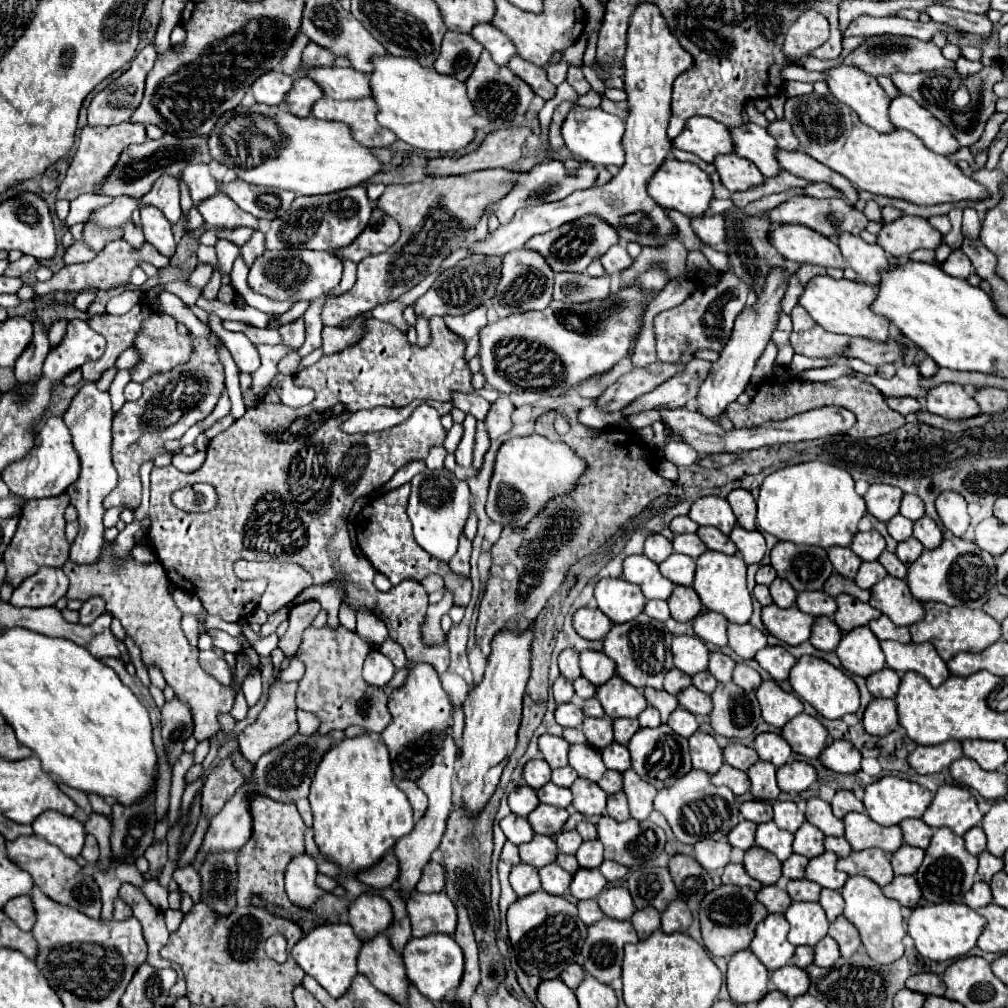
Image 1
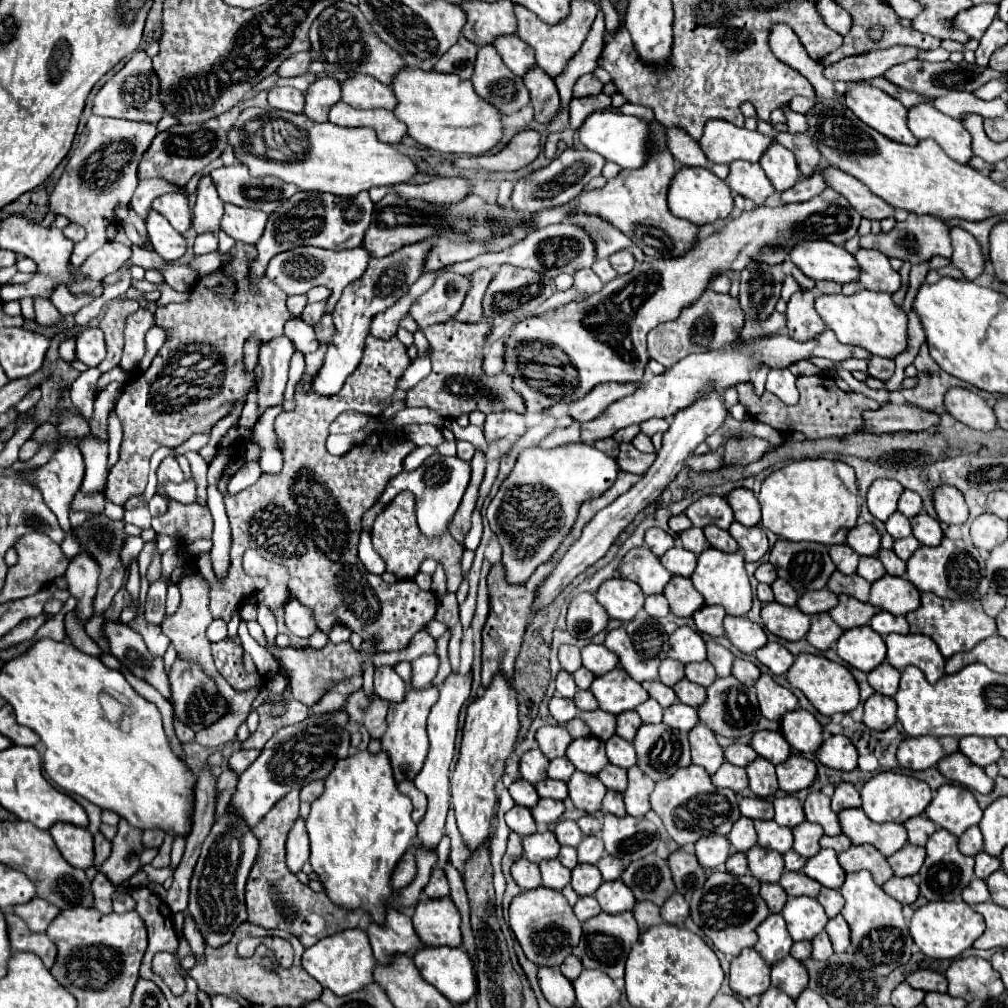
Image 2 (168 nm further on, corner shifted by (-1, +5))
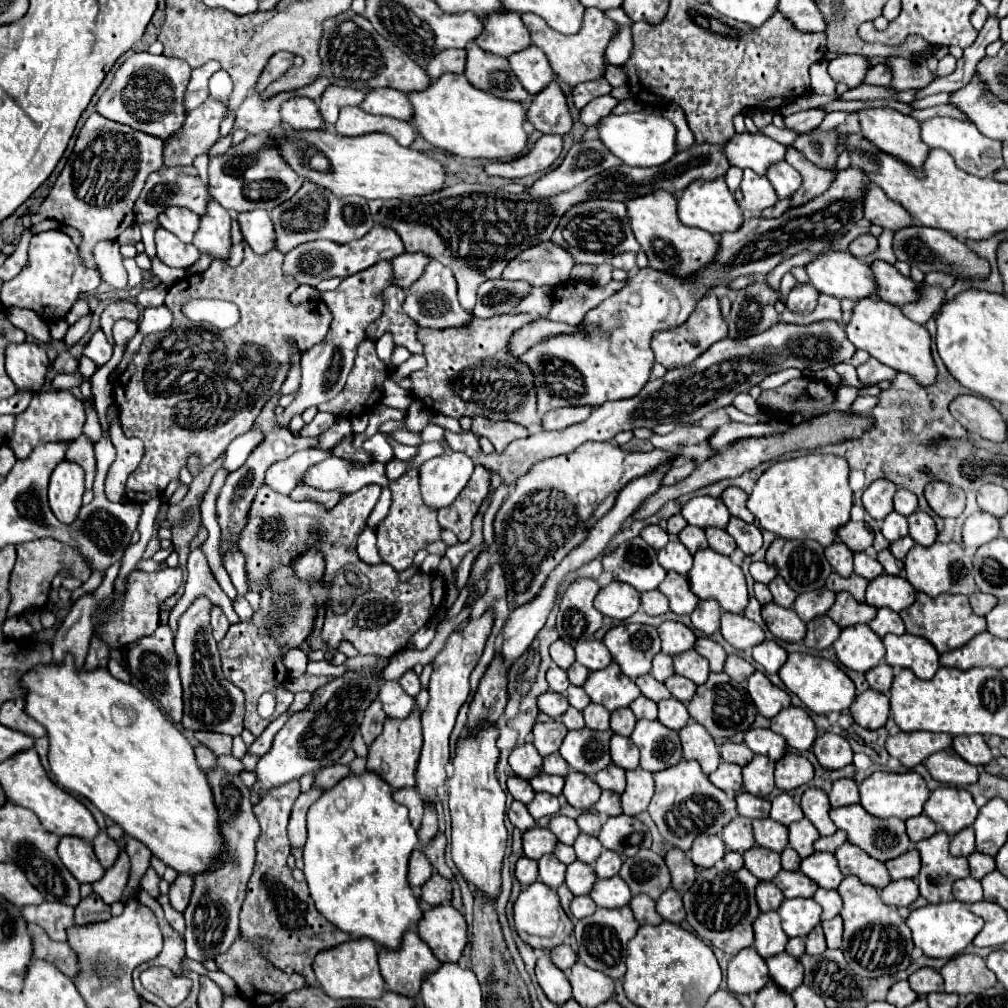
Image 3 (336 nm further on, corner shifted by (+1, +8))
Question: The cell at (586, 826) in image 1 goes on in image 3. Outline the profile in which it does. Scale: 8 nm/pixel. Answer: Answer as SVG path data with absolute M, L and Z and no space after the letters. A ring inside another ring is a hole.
M583 812L579 818L577 818L577 824L581 828L581 832L589 834L589 836L597 836L599 830L601 830L601 818L593 812Z

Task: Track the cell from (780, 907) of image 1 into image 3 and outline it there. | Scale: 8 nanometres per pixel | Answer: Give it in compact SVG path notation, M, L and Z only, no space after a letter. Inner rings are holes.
M759 882L755 896L757 896L757 904L759 904L761 912L779 910L781 902L785 900L783 892L781 892L773 882Z

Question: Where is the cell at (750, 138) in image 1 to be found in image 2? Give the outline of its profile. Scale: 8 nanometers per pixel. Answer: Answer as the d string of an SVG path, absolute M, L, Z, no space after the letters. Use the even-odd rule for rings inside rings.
M779 143L769 147L769 151L765 151L759 165L765 169L765 175L779 193L791 189L801 177L795 155L789 149L781 147Z

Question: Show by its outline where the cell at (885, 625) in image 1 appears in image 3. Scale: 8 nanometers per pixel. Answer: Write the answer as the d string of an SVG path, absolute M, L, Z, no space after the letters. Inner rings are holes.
M879 608L877 616L869 622L871 630L877 632L881 638L885 634L905 634L905 626L903 626L903 620L901 616L895 612L895 610L889 610L889 608Z

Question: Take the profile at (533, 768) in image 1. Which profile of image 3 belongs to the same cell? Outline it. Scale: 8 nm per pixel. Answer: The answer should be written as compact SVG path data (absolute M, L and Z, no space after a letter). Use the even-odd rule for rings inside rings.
M523 744L519 748L515 748L509 756L509 764L513 768L513 772L519 778L531 780L533 776L541 774L541 766L543 766L543 758L539 756L539 752L533 748L533 744Z

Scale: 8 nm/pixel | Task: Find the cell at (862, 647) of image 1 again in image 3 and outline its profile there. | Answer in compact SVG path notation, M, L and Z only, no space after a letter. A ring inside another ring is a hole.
M867 624L843 628L833 648L837 660L849 670L857 672L867 672L875 668L879 660L885 656L883 640Z

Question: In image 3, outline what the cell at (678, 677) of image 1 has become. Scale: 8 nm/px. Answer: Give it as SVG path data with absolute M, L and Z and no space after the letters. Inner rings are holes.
M659 652L655 658L653 658L653 670L651 670L651 674L657 678L657 680L667 680L669 676L673 676L675 674L675 670L673 670L673 658L671 656L667 656L667 654L663 654L663 652Z

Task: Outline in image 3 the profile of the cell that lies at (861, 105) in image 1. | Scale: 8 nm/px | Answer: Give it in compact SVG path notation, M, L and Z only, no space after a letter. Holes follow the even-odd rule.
M865 108L865 110L857 112L857 118L859 118L861 132L865 138L869 138L879 150L913 166L917 170L917 174L921 176L921 164L927 158L929 146L923 144L923 140L919 136L919 122L913 116L905 116L893 108Z

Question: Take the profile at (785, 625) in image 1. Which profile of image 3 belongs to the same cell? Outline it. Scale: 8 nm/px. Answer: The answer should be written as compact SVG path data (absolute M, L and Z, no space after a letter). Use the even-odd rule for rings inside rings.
M771 602L761 608L761 616L767 628L785 642L801 642L805 638L805 622L793 608L783 608Z

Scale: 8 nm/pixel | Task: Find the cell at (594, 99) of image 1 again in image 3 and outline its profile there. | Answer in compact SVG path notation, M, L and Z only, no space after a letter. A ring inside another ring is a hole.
M601 96L601 98L595 98L593 102L589 102L581 112L579 112L579 120L583 122L583 124L587 124L587 126L597 126L599 124L599 120L603 118L603 116L607 116L611 110L613 110L613 106L617 104L617 100L613 98L613 96Z

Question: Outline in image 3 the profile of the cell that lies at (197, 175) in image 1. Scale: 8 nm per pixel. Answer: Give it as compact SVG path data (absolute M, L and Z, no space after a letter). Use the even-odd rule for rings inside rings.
M211 198L211 204L207 204L207 216L201 216L199 232L195 232L193 244L201 252L207 252L207 254L211 254L217 260L227 260L229 246L231 246L231 242L229 242L229 230L231 230L231 216L229 216L229 212L225 208L221 208L221 204L215 204L215 200Z

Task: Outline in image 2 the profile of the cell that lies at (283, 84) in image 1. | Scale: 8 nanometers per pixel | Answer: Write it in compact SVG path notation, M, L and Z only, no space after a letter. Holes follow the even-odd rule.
M275 87L269 91L269 105L289 113L303 113L305 95L293 87Z

